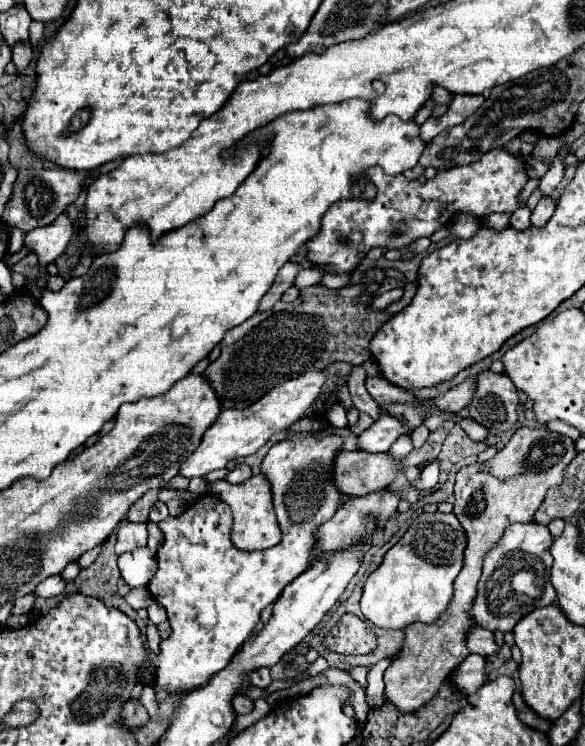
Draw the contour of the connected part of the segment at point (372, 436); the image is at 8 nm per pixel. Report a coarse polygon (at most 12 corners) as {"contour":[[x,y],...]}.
{"contour":[[380,411],[358,437],[366,451],[388,451],[408,433],[404,419]]}

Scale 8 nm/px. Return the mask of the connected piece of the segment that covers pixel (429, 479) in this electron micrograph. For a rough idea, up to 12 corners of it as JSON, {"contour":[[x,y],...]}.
{"contour":[[438,461],[422,469],[414,487],[432,489],[438,483]]}

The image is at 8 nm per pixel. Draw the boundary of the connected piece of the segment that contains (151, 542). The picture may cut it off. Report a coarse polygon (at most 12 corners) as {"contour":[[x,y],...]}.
{"contour":[[148,523],[148,547],[156,551],[162,543],[160,529]]}

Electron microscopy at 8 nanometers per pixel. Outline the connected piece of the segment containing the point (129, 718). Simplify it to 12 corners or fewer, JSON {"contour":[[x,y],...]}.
{"contour":[[138,699],[124,705],[124,725],[138,729],[150,719]]}

